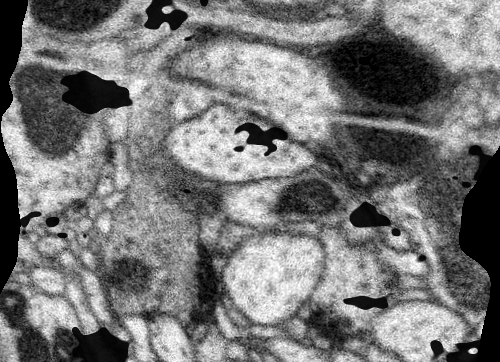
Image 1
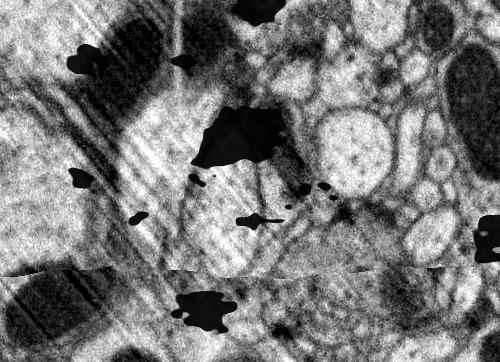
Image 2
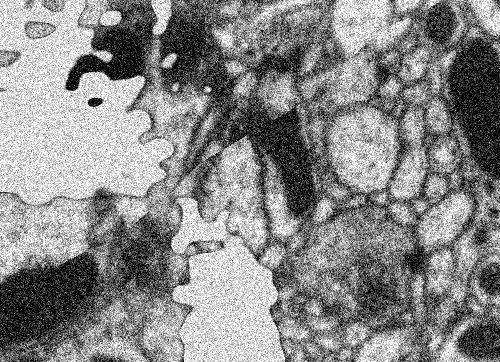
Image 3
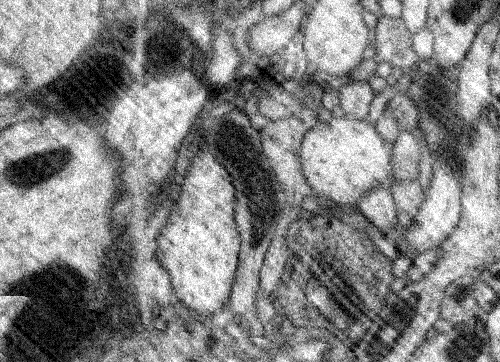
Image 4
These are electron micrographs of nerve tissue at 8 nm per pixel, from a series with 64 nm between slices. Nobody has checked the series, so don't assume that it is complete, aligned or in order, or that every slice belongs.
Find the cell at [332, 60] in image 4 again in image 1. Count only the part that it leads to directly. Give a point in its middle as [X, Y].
[423, 333]

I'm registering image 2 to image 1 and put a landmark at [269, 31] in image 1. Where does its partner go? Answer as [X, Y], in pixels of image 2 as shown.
[94, 201]

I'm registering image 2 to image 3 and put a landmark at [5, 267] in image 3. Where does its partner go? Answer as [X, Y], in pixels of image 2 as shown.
[23, 254]

